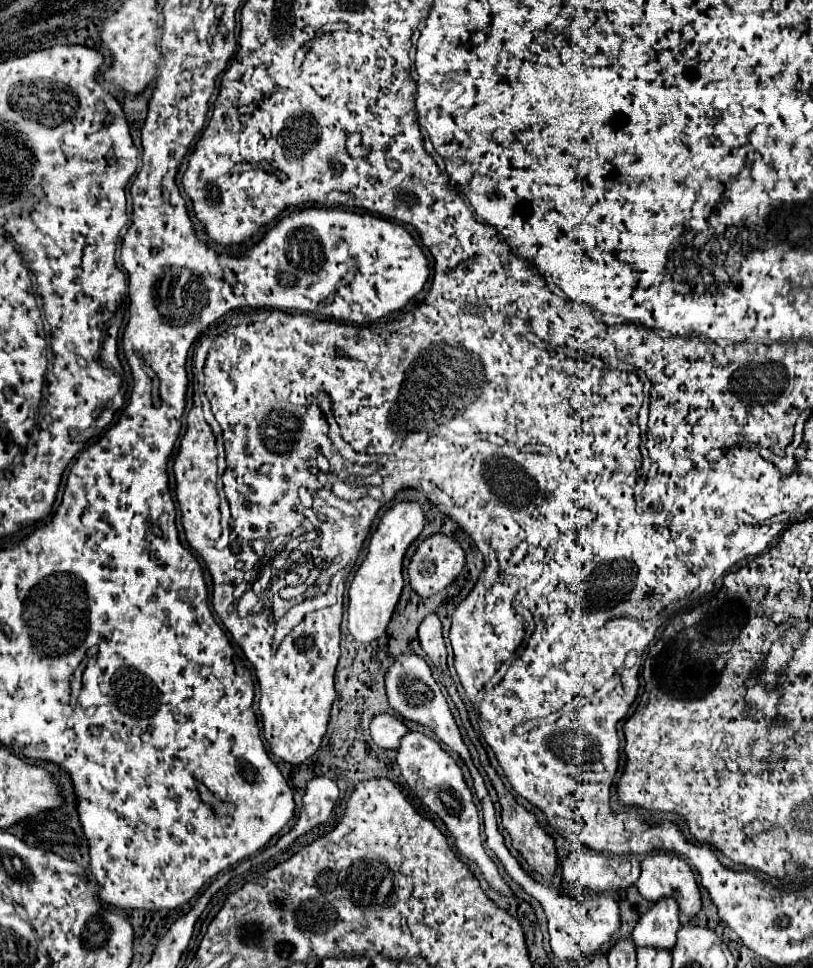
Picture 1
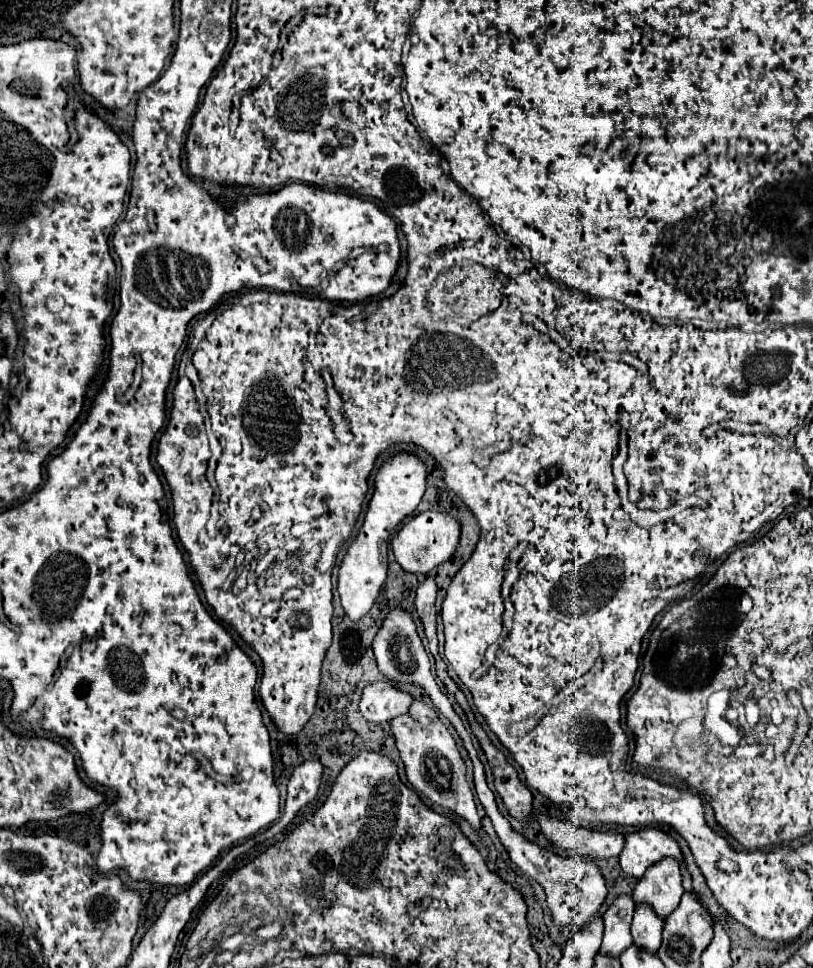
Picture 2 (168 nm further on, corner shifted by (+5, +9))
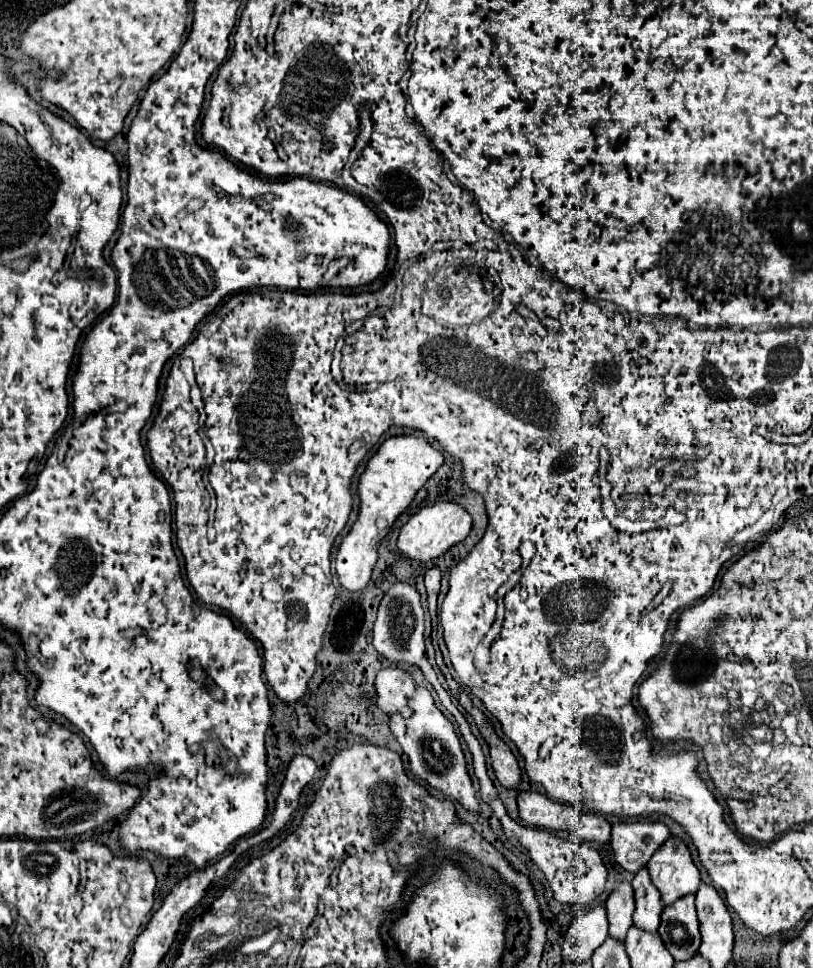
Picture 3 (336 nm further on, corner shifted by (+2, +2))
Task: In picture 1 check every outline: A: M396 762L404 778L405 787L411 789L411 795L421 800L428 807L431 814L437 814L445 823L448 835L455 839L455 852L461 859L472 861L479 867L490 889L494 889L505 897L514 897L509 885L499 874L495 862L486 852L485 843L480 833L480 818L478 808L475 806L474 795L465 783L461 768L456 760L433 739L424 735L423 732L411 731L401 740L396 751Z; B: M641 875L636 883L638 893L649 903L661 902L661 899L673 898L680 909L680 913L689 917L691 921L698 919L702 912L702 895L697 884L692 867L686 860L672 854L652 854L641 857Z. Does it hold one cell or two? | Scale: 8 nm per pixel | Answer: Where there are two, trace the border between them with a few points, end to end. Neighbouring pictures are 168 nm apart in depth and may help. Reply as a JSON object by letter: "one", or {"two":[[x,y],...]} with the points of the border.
{"A":"one","B":"one"}

